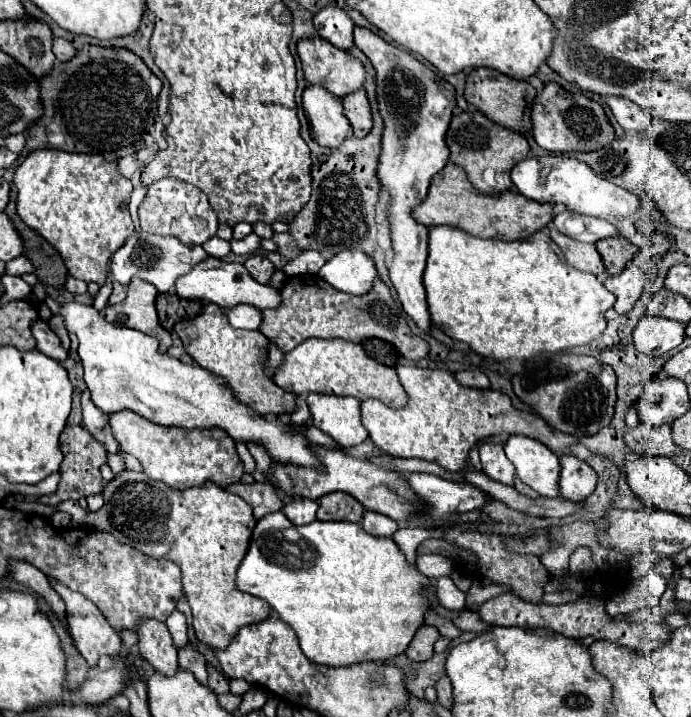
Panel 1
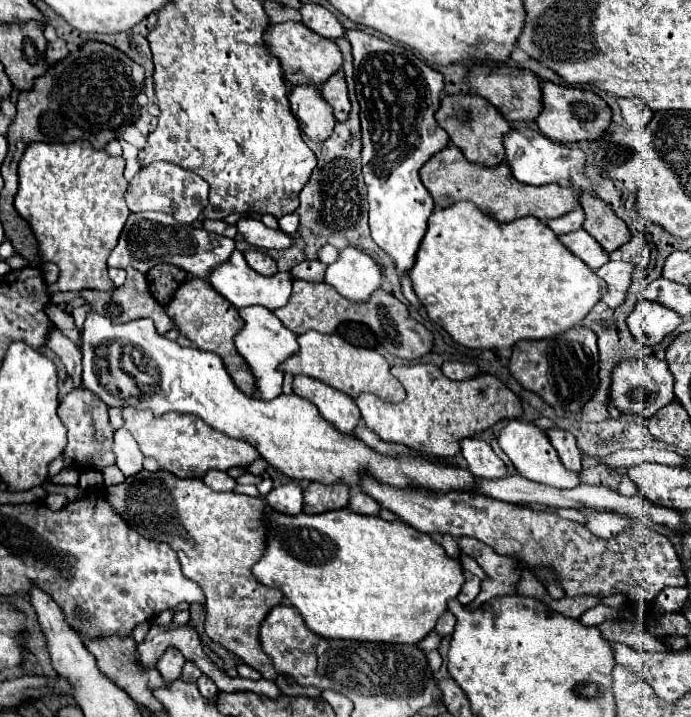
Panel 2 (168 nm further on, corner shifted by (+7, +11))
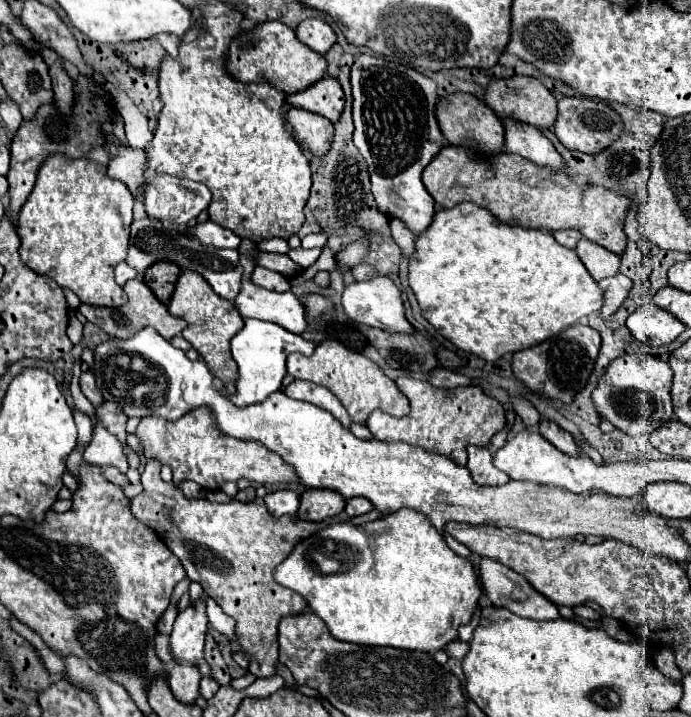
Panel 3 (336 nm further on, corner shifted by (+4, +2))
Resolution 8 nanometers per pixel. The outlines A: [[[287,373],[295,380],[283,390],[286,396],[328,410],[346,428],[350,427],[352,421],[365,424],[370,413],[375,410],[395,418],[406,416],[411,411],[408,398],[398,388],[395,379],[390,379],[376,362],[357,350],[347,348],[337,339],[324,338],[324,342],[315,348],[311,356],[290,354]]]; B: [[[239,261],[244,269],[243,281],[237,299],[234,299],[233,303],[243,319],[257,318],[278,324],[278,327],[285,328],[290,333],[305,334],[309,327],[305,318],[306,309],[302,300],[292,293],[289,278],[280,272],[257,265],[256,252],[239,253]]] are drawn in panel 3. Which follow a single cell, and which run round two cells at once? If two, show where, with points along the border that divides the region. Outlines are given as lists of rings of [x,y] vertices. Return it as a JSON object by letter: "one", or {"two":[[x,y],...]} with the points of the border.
{"A":{"two":[[295,379],[305,379],[325,387],[341,403],[352,420]]},"B":{"two":[[257,265],[249,275],[249,278],[256,285],[280,292],[290,291]]}}

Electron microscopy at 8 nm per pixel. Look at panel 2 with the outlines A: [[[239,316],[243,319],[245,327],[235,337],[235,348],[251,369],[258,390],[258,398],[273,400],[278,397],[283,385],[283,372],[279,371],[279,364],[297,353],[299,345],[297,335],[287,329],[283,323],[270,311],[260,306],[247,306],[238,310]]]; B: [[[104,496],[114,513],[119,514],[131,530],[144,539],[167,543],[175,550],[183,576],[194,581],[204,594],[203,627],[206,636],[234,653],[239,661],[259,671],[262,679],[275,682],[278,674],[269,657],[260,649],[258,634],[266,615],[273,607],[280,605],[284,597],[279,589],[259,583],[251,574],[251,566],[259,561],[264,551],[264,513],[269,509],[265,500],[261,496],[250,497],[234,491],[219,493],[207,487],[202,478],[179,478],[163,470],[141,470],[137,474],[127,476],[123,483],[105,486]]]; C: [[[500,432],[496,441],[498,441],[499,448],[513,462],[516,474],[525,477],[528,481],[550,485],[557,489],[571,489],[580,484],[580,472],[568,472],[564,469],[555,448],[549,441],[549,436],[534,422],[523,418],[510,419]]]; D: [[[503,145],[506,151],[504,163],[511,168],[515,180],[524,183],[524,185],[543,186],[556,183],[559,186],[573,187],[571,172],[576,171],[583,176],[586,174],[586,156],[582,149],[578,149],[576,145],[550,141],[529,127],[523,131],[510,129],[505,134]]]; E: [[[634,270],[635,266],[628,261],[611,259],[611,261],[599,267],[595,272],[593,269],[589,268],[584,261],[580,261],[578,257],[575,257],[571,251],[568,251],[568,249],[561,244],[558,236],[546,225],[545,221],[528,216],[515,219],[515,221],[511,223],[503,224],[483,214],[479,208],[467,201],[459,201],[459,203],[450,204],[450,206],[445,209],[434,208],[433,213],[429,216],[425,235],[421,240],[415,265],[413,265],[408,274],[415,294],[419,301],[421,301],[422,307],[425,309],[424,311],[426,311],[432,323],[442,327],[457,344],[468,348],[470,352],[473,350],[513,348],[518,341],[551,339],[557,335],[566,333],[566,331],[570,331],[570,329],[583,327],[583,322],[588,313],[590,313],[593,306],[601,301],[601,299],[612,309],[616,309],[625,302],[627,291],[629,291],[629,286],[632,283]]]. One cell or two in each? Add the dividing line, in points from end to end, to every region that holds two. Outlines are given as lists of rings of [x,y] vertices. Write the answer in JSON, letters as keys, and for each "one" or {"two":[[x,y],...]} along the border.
{"A":"one","B":"one","C":"one","D":"one","E":{"two":[[596,271],[607,286],[602,298]]}}

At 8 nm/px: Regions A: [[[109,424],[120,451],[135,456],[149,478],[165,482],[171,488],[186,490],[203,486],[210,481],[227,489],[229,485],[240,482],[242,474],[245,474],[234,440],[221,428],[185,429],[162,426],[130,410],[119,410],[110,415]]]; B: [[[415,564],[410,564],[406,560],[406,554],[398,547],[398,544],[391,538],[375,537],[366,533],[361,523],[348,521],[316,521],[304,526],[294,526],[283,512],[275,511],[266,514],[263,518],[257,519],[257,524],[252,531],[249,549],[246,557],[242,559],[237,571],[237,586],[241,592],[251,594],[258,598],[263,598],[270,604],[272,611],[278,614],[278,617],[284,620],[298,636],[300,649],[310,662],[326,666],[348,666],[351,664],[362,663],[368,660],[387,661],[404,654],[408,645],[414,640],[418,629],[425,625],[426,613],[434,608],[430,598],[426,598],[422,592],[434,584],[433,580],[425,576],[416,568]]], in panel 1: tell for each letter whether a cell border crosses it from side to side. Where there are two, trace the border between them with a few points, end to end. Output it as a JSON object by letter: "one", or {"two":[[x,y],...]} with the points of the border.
{"A":"one","B":"one"}

